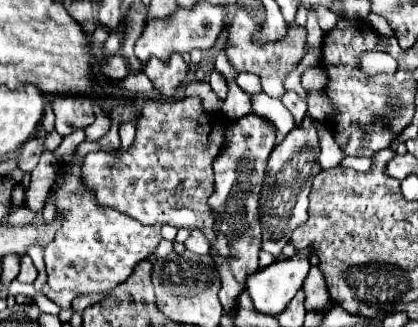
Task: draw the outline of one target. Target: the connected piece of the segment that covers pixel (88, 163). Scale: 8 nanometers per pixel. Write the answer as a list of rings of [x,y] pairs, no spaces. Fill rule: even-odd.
[[[186,97],[174,103],[146,103],[142,107],[142,115],[136,125],[136,139],[128,151],[96,151],[88,153],[82,163],[82,185],[96,197],[100,207],[112,207],[144,225],[174,225],[186,229],[202,229],[206,237],[210,237],[212,249],[226,257],[228,241],[224,235],[214,235],[214,211],[208,207],[208,195],[214,187],[214,173],[212,161],[222,147],[222,133],[224,133],[226,119],[220,115],[208,115],[200,107],[198,97]]]

